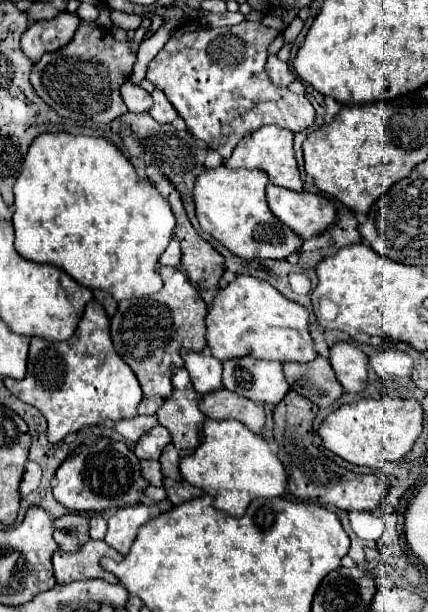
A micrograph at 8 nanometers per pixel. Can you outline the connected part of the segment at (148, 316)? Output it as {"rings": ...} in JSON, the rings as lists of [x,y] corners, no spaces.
{"rings":[[[160,267],[158,271],[164,281],[162,291],[148,299],[120,301],[116,315],[110,319],[110,335],[118,355],[130,365],[140,381],[144,397],[158,395],[168,399],[172,395],[170,375],[176,367],[184,367],[180,349],[188,347],[192,351],[202,351],[206,347],[208,307],[182,269]]]}

